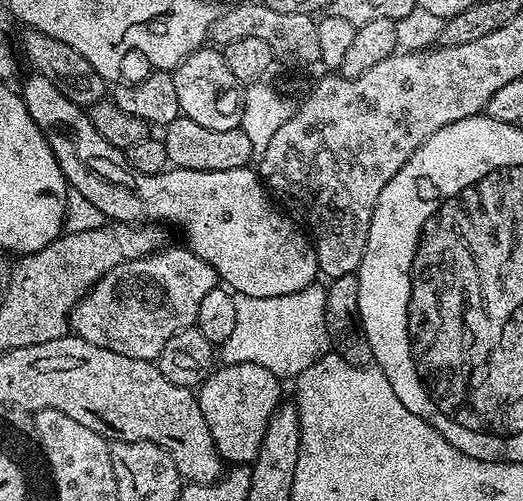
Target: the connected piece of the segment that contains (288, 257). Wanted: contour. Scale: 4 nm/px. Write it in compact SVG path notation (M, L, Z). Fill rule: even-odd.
M32 74L25 80L25 85L19 88L21 98L27 106L27 114L31 114L31 118L35 122L35 126L39 126L39 130L43 134L43 138L47 140L51 146L51 150L55 154L55 158L59 162L59 170L63 170L65 181L68 182L70 189L74 193L77 192L94 208L97 212L102 212L109 222L166 222L165 220L205 220L205 224L209 228L217 228L217 256L221 260L241 260L241 289L240 295L250 296L251 298L275 298L276 296L286 296L287 294L295 294L299 290L303 290L307 286L311 286L318 279L317 271L317 255L313 249L312 243L307 239L306 233L280 207L273 208L274 201L271 199L270 193L267 191L260 175L256 171L252 172L252 167L246 166L236 168L235 170L187 170L176 166L170 167L168 170L160 172L152 176L151 174L139 174L125 161L125 153L122 149L111 146L111 142L107 142L107 138L103 138L103 134L99 134L99 130L95 130L95 126L91 122L88 111L65 98L47 78L40 74Z

